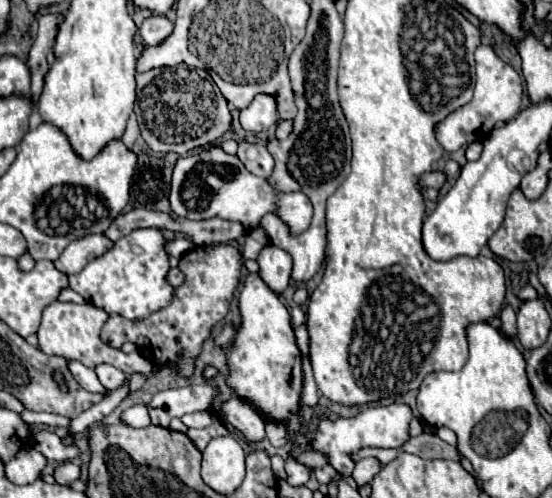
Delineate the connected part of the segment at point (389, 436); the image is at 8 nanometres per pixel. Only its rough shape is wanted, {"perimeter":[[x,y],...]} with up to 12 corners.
{"perimeter":[[404,403],[336,421],[318,415],[310,439],[344,477],[364,447],[400,449],[414,413]]}

